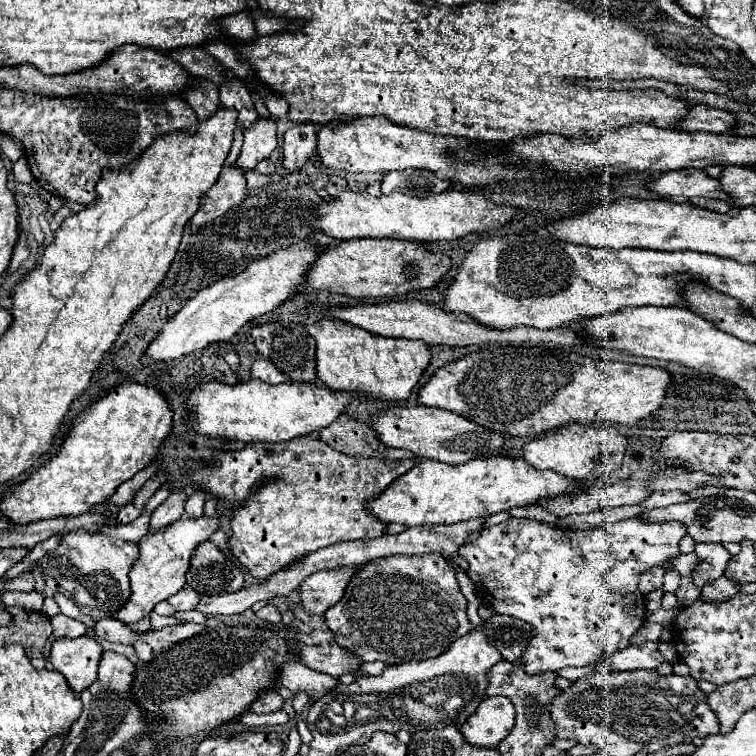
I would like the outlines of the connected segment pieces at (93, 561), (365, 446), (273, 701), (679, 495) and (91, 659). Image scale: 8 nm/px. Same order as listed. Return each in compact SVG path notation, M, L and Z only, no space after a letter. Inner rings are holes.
M76 529L60 539L58 547L46 553L40 561L44 575L52 577L58 587L74 595L76 603L102 609L104 613L120 609L130 597L128 571L138 559L138 545L132 541L112 539L102 533L88 533L86 529Z
M342 413L328 427L320 429L316 435L326 445L330 445L330 447L334 447L334 449L338 449L342 453L350 453L350 455L382 457L382 459L394 459L394 461L416 457L416 455L412 455L406 449L386 447L378 439L378 433L374 429L370 429L370 425L356 421L350 415L346 415L346 413Z
M266 691L266 695L258 697L258 703L254 703L254 707L250 711L272 713L272 711L278 711L280 707L282 707L282 697L276 691Z
M681 490L654 492L641 505L646 509L664 508L676 503L689 501L690 497Z
M94 637L76 639L56 639L52 641L50 663L58 673L62 673L74 693L86 689L98 671L98 661L102 657L102 645Z

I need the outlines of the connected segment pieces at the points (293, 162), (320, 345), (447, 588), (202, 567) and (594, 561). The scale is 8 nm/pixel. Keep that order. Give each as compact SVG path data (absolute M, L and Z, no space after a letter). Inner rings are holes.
M300 123L284 133L284 167L298 171L316 151L316 123Z
M316 321L306 327L316 339L316 371L330 391L366 395L372 401L406 401L430 363L424 341L388 339L342 321Z
M438 553L418 557L392 555L362 565L348 583L340 603L332 605L326 611L326 623L340 647L358 653L364 661L384 661L388 665L438 657L454 639L470 631L470 621L466 617L466 599L454 577L454 569Z
M204 541L194 549L190 569L186 573L186 585L202 597L234 593L242 589L244 573L240 571L238 561L226 559L216 545Z
M512 517L484 529L474 543L462 545L458 555L468 561L470 579L486 607L532 625L534 637L518 663L528 675L540 675L562 667L584 667L602 655L614 653L614 649L626 647L630 637L646 621L646 600L638 590L638 575L646 567L662 567L670 557L676 557L680 553L678 543L684 535L686 529L678 523L650 525L638 519L624 519L586 531L572 531L536 519Z

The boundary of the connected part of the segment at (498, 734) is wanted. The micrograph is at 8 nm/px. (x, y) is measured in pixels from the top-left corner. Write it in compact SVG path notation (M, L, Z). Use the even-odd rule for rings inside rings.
M488 697L460 727L460 733L474 747L496 749L498 743L510 733L514 715L514 705L506 697Z

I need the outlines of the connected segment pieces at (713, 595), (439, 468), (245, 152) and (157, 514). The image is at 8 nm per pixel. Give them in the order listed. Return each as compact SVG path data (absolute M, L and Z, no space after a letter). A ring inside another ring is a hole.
M720 577L716 581L710 581L708 585L702 587L700 599L706 603L718 603L718 601L726 601L728 597L734 597L738 593L738 585L734 585L728 577Z
M488 457L472 459L462 465L448 465L434 459L422 459L408 473L398 477L380 495L366 501L366 509L382 523L398 523L404 527L450 525L474 517L486 517L516 505L532 505L542 497L572 495L578 483L556 471L540 471L530 467L522 457Z
M258 117L250 129L244 131L244 147L236 165L244 171L252 171L262 159L266 159L278 147L276 123L270 117Z
M182 489L170 493L170 497L160 507L156 507L152 511L152 519L150 519L150 525L148 525L148 535L158 533L166 525L178 521L184 515L184 503L186 503L186 499L188 499L188 495Z

